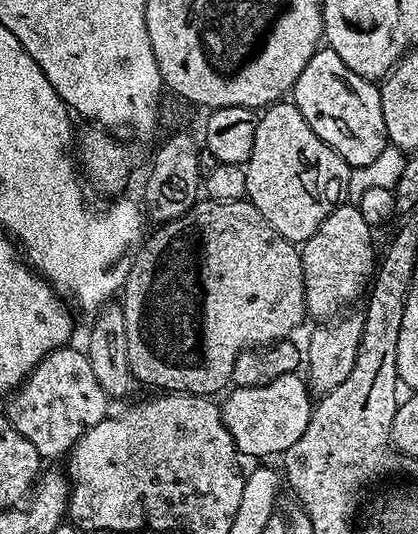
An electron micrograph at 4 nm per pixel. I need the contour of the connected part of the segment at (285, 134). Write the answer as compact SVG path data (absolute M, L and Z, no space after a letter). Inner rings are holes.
M291 100L273 102L259 115L254 132L254 148L243 167L247 201L262 212L266 224L286 241L303 244L318 232L318 224L348 198L348 181L352 175L348 162L338 156L306 124Z

